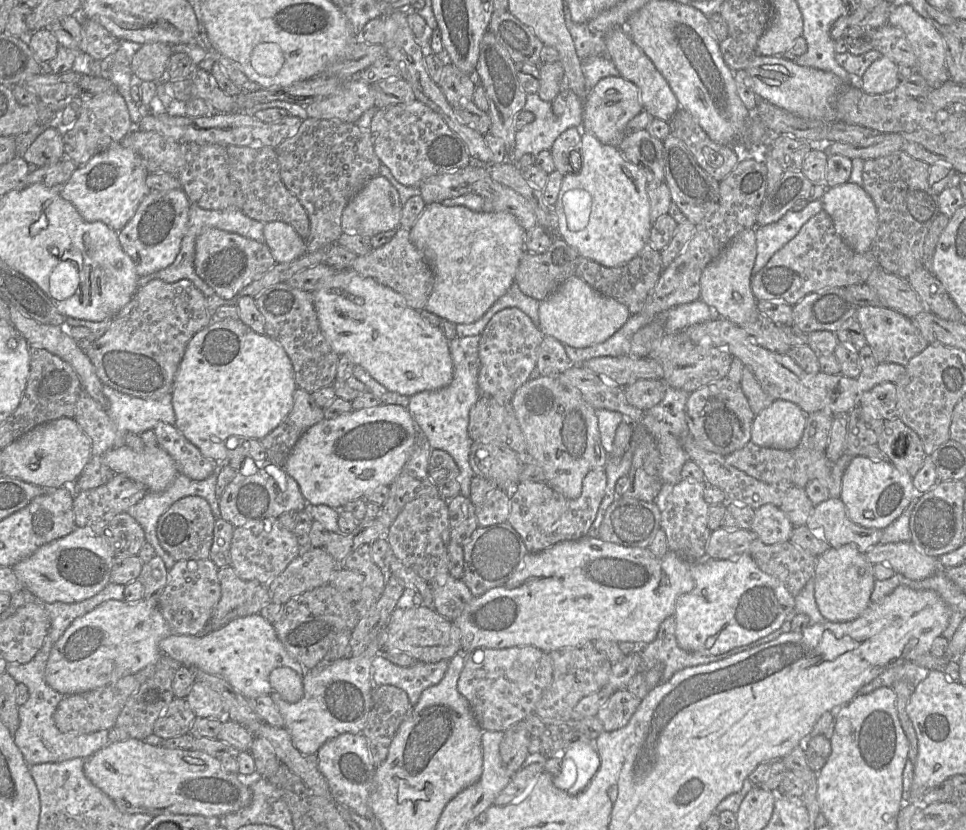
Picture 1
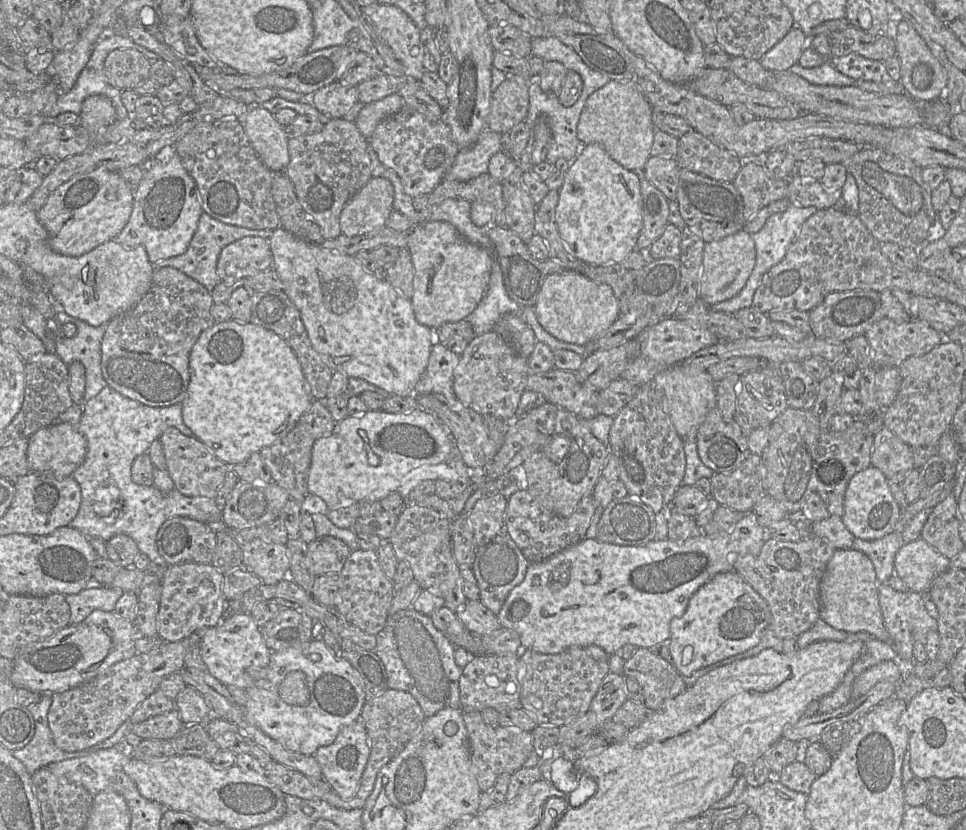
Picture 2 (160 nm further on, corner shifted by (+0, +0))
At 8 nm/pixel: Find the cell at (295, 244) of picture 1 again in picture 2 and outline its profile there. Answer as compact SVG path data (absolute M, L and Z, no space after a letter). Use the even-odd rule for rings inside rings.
M281 226L273 230L268 242L272 267L284 284L283 291L299 310L312 346L322 360L333 371L363 379L393 395L414 395L415 386L427 367L435 332L416 320L411 300L379 274L366 271L354 256L338 254L303 240Z

